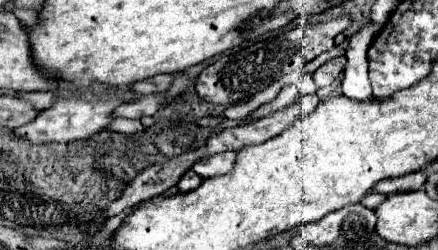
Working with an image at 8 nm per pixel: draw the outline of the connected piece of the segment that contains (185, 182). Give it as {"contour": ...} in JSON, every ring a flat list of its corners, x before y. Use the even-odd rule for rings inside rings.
{"contour":[[191,169,179,179,179,183,177,183,177,187,179,187,179,191,181,193,189,193,189,191,193,191,193,189,197,189,201,185,201,179,199,179,199,175,195,175]]}

